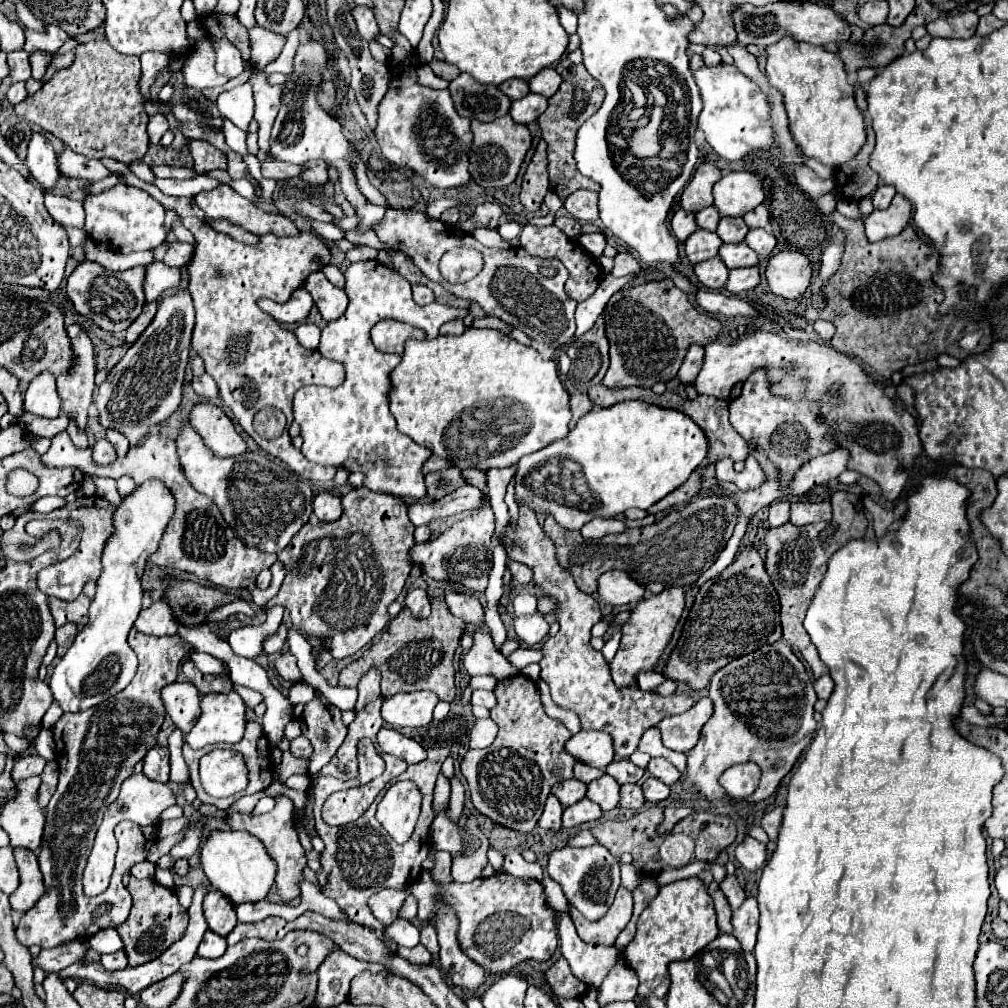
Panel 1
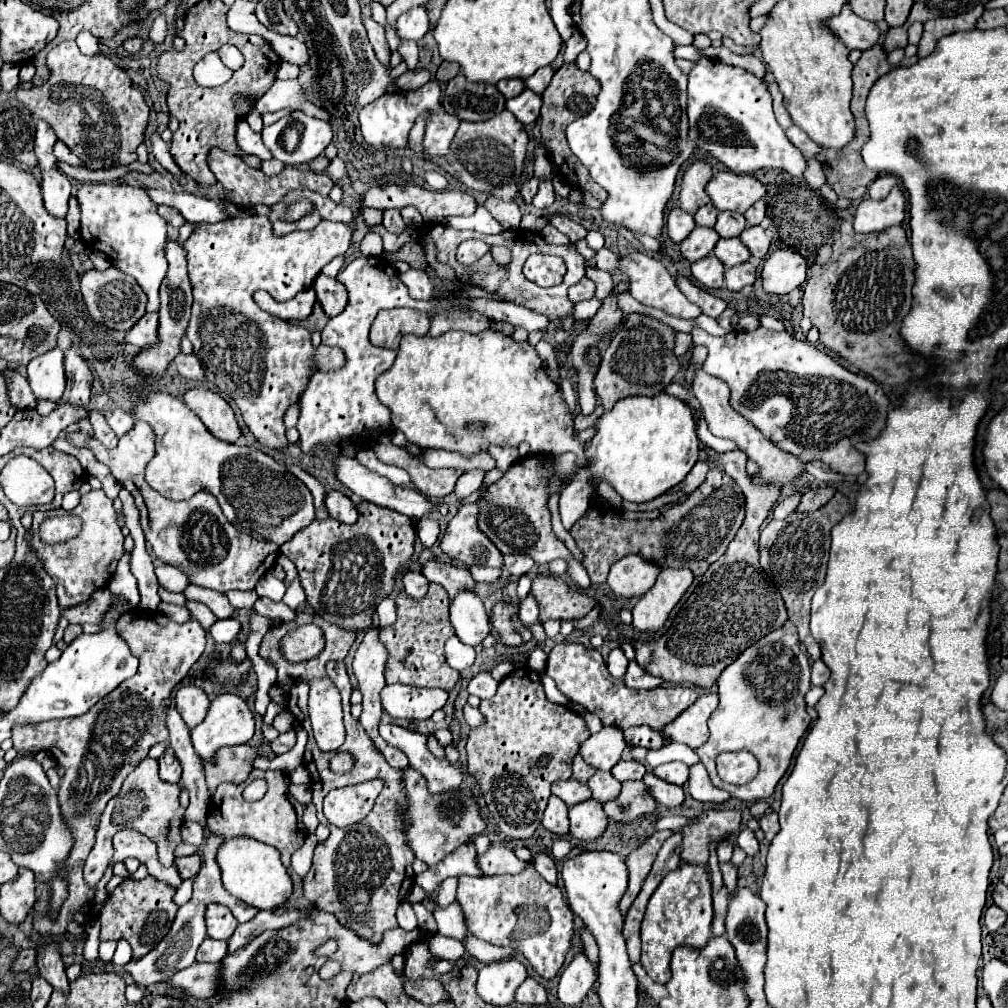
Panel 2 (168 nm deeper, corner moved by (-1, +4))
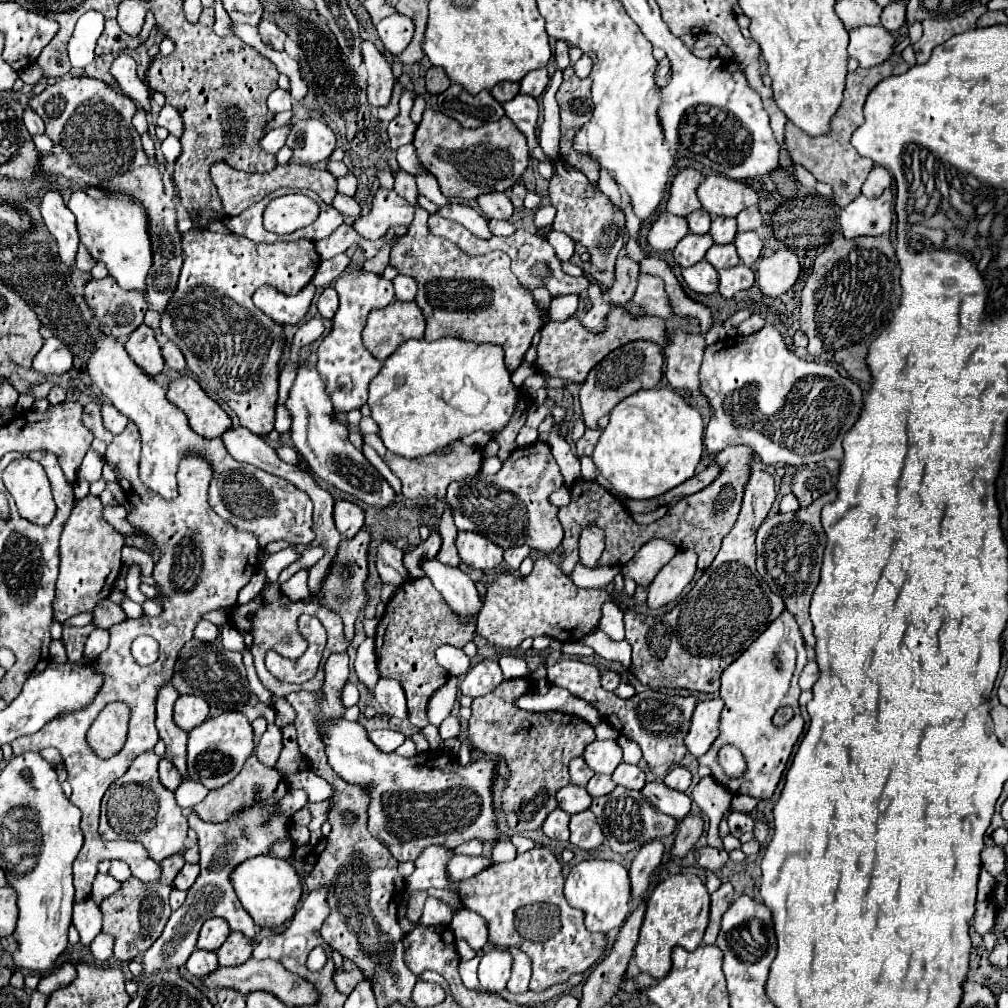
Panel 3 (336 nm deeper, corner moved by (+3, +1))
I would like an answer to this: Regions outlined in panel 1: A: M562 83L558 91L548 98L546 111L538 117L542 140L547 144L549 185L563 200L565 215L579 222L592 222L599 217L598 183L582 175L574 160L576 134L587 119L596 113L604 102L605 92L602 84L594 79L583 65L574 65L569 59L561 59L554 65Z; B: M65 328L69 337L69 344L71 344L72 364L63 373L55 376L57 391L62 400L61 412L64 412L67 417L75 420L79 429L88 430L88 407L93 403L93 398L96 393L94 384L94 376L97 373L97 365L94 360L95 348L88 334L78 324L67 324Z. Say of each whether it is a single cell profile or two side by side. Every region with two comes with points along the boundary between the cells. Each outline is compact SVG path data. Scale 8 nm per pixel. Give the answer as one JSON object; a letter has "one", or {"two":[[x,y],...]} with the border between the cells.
{"A":{"two":[[598,192],[579,189],[562,199]]},"B":"one"}

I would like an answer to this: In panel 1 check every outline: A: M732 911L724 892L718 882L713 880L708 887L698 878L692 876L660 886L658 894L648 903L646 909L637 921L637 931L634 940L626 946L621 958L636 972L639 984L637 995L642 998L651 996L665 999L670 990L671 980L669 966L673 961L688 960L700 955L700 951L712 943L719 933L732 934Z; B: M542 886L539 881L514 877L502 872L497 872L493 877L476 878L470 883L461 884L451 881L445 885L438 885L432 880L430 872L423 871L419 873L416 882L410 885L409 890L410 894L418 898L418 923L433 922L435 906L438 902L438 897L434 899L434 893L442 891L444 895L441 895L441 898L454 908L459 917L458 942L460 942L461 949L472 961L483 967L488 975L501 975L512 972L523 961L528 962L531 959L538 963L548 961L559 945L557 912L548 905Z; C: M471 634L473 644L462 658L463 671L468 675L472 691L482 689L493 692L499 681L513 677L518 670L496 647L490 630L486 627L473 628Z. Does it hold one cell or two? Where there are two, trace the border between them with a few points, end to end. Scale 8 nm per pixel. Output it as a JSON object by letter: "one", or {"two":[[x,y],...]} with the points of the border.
{"A":{"two":[[707,887],[706,890],[713,903],[717,929],[720,932]]},"B":"one","C":{"two":[[469,678],[477,674],[492,674],[499,680]]}}

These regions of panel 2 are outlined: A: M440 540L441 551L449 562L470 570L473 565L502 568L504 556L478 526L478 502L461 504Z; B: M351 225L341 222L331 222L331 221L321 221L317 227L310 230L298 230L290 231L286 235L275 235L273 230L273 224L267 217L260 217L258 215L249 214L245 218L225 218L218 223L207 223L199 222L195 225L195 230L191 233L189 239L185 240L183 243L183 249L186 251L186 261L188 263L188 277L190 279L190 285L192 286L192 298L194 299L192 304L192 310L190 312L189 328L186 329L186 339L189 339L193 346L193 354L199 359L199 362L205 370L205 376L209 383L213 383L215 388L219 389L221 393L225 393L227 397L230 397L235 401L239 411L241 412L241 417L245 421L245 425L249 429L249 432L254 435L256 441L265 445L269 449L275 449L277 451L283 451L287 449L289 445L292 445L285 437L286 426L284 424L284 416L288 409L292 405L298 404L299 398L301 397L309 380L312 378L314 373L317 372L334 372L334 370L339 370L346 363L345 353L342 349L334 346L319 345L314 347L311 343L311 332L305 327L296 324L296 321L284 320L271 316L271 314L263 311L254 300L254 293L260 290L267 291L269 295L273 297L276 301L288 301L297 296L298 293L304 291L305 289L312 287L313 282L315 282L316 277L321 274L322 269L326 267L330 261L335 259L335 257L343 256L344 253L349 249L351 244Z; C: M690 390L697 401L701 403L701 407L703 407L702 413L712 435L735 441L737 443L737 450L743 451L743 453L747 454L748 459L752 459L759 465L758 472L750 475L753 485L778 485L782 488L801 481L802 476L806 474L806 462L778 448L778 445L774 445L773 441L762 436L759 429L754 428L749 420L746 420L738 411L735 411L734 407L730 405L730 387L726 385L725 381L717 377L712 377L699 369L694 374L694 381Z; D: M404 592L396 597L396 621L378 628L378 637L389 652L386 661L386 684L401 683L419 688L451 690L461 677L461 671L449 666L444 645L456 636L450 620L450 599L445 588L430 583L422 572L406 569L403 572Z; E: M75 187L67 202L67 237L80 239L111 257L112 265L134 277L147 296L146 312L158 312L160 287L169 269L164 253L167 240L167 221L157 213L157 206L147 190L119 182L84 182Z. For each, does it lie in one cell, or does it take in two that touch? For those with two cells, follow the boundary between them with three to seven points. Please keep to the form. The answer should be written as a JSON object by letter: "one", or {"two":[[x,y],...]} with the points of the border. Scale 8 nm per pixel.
{"A":"one","B":"one","C":"one","D":{"two":[[430,583],[426,593],[419,599],[414,599],[403,592]]},"E":{"two":[[74,194],[80,209],[80,227],[77,232],[80,237]]}}

